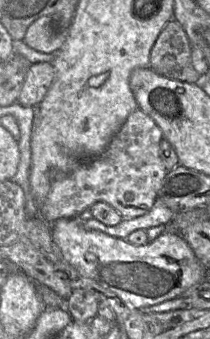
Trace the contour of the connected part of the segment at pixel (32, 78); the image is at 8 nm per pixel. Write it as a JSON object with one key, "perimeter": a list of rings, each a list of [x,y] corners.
{"perimeter":[[[52,62],[32,64],[25,77],[18,102],[36,108],[44,99],[55,78]]]}

